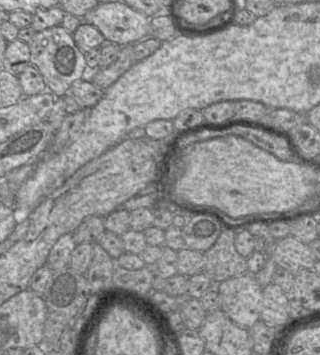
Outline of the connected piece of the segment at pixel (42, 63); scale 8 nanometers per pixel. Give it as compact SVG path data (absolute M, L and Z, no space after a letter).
M61 25L36 32L28 44L30 64L39 70L47 85L47 91L56 97L67 95L73 83L78 80L92 80L95 71L98 70L87 67L85 53L76 45L73 35Z

